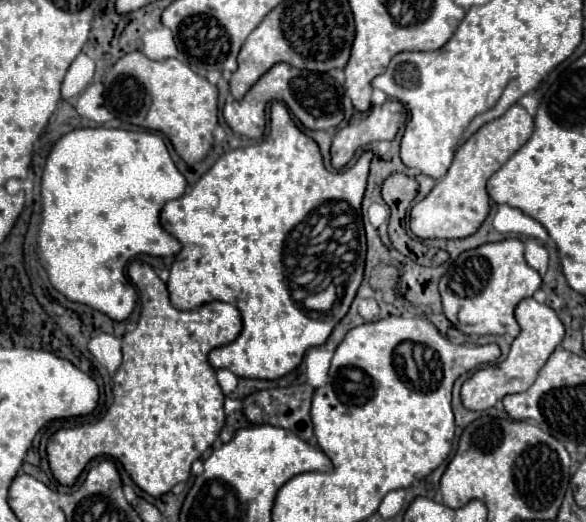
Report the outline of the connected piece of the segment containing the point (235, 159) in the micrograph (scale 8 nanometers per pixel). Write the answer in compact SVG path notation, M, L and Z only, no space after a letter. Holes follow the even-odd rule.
M273 102L271 134L261 144L225 152L197 180L189 194L169 200L163 206L161 226L181 244L167 280L173 306L189 310L221 300L237 306L243 318L243 338L235 338L231 344L219 346L209 354L213 368L227 368L241 378L275 380L295 370L309 348L325 344L335 324L347 314L363 280L367 246L359 208L367 186L371 158L371 152L363 152L363 156L341 174L325 170L319 146L295 126L283 102ZM311 254L319 254L315 260L317 266L337 266L337 296L327 310L323 306L317 308L315 296L307 290L307 284L295 280L295 268L299 266L297 260Z

